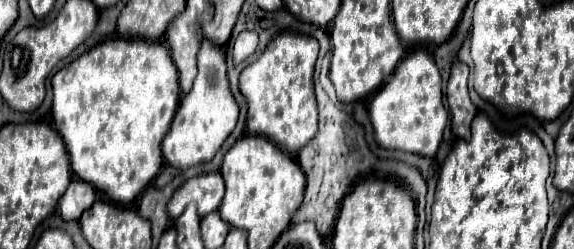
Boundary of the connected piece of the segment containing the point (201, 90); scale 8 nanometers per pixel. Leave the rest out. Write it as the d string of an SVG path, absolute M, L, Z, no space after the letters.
M203 38L197 52L197 76L193 88L181 98L169 132L163 138L163 156L175 168L189 168L199 162L209 162L225 138L233 132L239 118L239 104L231 94L227 78L225 48Z

